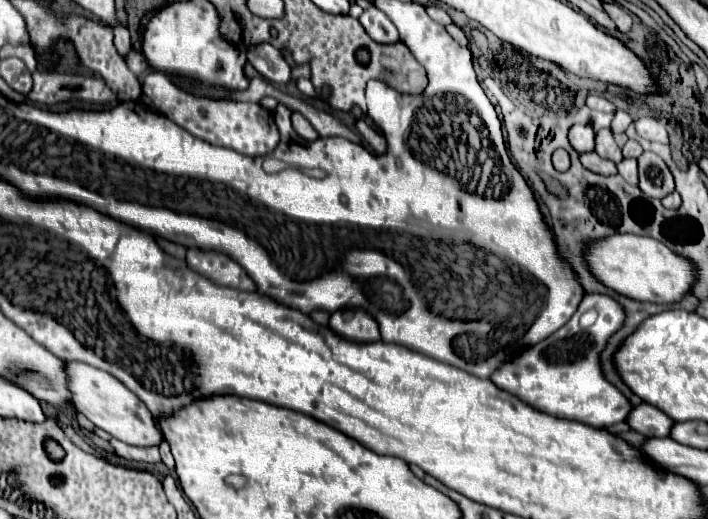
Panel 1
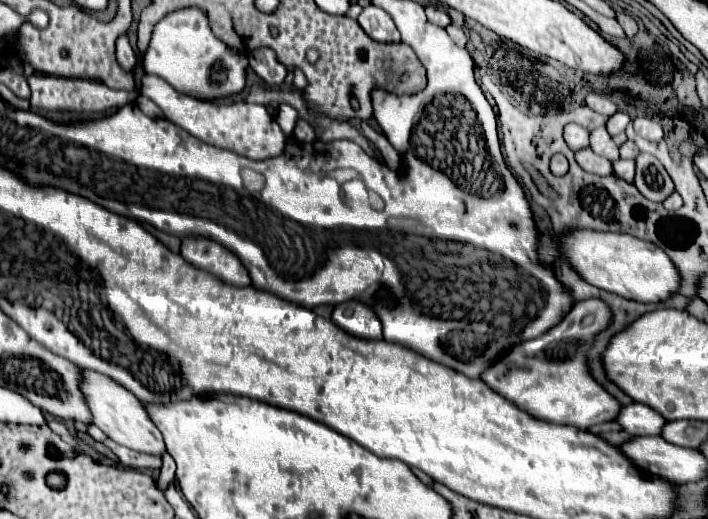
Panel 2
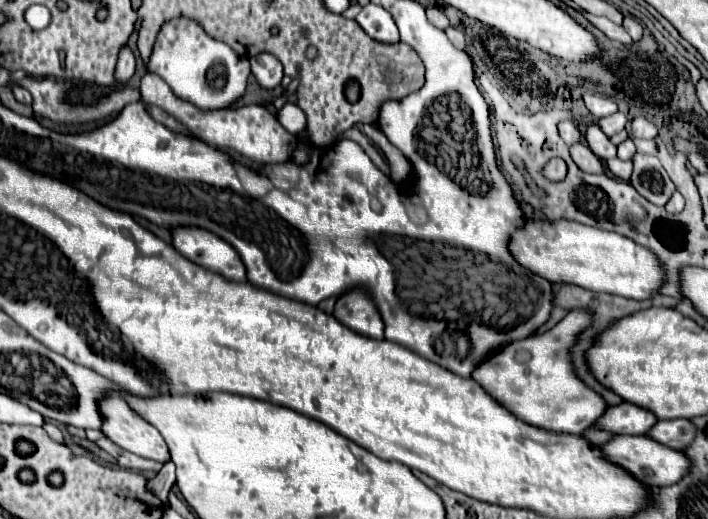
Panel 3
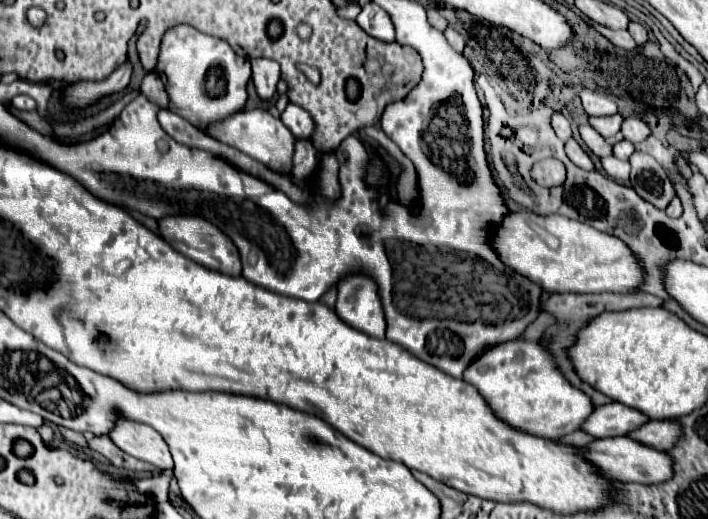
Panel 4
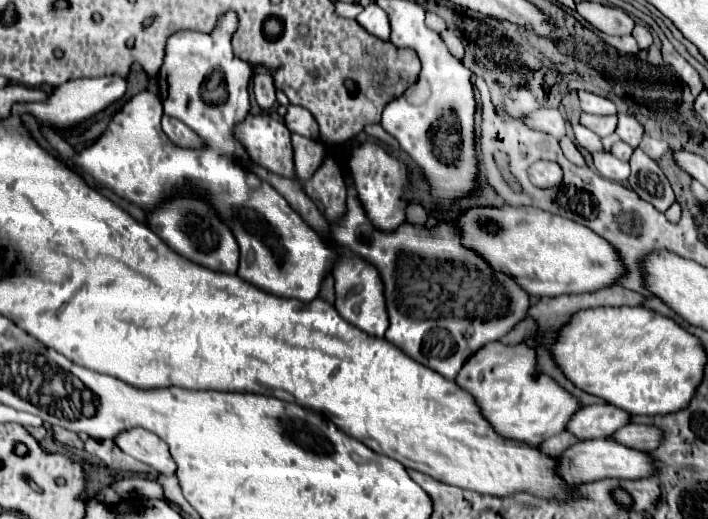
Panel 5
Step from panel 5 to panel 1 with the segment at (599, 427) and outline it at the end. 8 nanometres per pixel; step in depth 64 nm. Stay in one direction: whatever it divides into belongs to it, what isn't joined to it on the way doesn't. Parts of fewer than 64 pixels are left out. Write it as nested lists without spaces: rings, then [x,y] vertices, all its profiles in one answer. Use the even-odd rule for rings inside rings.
[[[650,404],[634,406],[626,422],[632,426],[632,430],[636,430],[648,438],[652,438],[652,436],[664,438],[670,434],[672,426],[676,424],[670,416],[666,416],[656,406],[650,406]]]

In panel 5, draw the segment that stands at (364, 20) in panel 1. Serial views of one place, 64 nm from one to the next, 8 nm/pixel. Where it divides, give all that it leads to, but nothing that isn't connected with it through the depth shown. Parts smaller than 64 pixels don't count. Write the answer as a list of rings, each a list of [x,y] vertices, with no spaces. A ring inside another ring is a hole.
[[[370,2],[356,18],[356,22],[360,22],[360,26],[370,32],[372,36],[380,38],[380,40],[388,40],[390,38],[390,20],[386,16],[386,12],[376,4]]]

